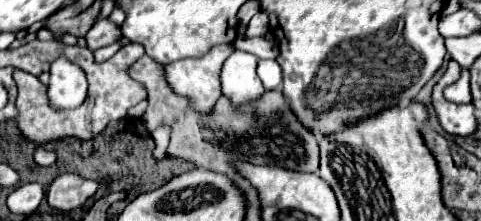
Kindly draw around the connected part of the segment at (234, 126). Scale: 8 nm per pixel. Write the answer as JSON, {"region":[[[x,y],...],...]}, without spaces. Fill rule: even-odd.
{"region":[[[144,55],[140,57],[132,69],[130,75],[144,83],[148,91],[148,109],[144,119],[144,125],[148,133],[152,133],[160,123],[166,123],[172,127],[172,139],[168,147],[168,155],[180,157],[186,161],[196,163],[198,167],[218,171],[228,175],[240,189],[246,191],[246,197],[252,205],[260,205],[258,191],[250,185],[248,179],[244,179],[234,163],[246,161],[252,165],[274,165],[290,171],[300,173],[316,173],[318,169],[318,143],[310,129],[306,129],[294,111],[290,109],[290,103],[282,95],[280,89],[264,91],[262,97],[256,103],[244,103],[242,107],[234,107],[228,97],[220,97],[210,113],[194,111],[188,103],[188,97],[182,97],[172,91],[164,77],[164,65],[156,63],[152,57]]]}

